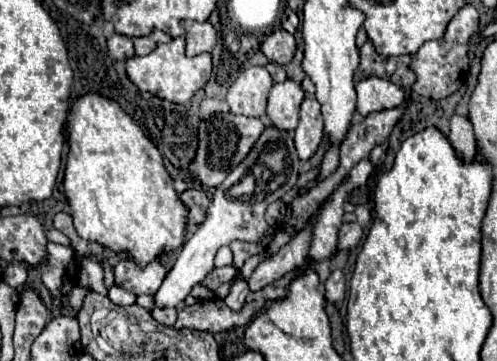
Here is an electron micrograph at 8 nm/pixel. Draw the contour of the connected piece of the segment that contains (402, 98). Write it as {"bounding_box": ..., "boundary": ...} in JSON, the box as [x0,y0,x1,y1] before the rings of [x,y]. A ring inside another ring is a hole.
{"bounding_box":[355,76,409,116],"boundary":[[[379,76],[361,80],[359,84],[355,84],[355,90],[357,90],[357,112],[361,116],[401,106],[409,98],[409,94],[399,84],[393,84],[391,80]]]}

